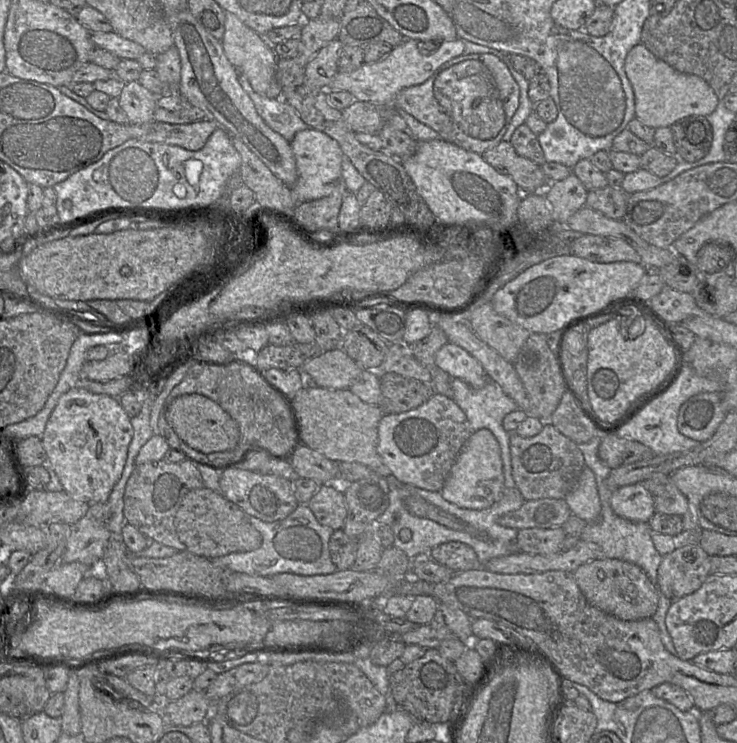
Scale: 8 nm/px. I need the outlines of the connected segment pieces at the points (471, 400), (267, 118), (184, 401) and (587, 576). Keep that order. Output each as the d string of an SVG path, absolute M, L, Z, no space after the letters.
M451 378L450 387L452 389L452 400L465 413L470 426L470 432L474 433L480 429L486 428L493 433L499 442L501 459L503 462L504 485L507 489L516 487L516 483L512 477L509 445L510 433L503 428L502 421L508 413L518 409L517 404L503 392L498 384L491 380L488 380L482 388L475 389L460 379Z
M238 73L238 81L252 100L258 115L272 130L289 142L292 141L297 132L309 128L300 118L296 109L282 97L268 98L256 93L243 74Z
M184 394L173 399L166 408L165 419L181 441L204 454L233 450L239 442L237 422L218 403L201 394Z
M596 558L573 572L587 601L594 607L624 621L652 618L658 608L659 589L638 565L614 558Z

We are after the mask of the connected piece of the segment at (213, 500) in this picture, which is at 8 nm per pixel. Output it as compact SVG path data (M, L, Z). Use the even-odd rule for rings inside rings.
M203 487L184 496L174 517L174 527L186 551L213 559L234 552L253 551L261 546L261 534L249 522L249 517L222 494Z

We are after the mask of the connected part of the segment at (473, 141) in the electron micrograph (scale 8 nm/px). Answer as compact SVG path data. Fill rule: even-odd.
M463 54L445 63L424 83L402 89L392 104L432 128L441 139L482 155L503 140L519 96L519 85L497 56Z

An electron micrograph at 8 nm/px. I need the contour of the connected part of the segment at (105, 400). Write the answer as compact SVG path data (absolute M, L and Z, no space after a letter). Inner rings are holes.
M76 386L60 397L47 421L41 440L48 463L64 491L74 500L93 504L108 502L122 475L132 437L131 417L122 408L117 397L92 393L82 386Z

